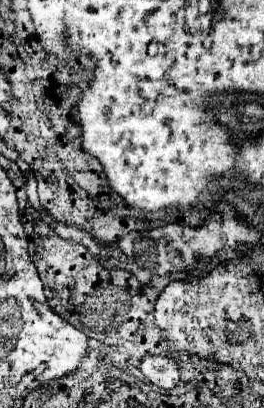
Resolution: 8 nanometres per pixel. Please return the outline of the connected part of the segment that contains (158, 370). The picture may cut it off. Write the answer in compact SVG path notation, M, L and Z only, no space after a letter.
M146 355L140 361L140 371L146 377L152 377L152 383L160 389L172 389L178 383L178 365L164 355Z

